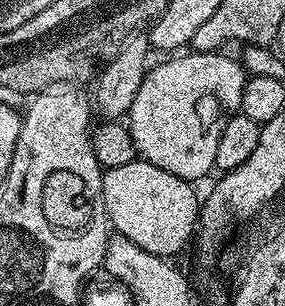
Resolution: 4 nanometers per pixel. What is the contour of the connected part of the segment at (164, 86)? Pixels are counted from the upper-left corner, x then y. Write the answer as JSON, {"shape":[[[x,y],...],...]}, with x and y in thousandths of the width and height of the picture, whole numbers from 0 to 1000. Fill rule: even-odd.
{"shape":[[[775,167],[649,170],[512,235],[453,353],[446,418],[491,523],[691,598],[702,578],[751,562],[768,441],[782,441],[796,389],[842,359],[867,239],[828,183],[786,186]]]}

